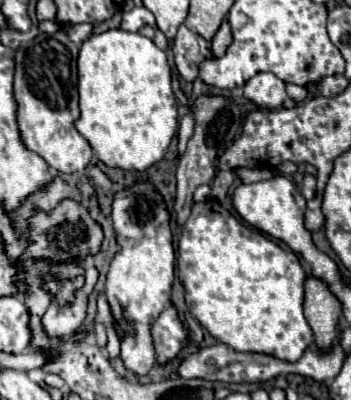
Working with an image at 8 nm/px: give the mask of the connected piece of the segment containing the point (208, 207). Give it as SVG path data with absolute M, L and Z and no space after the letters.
M210 198L210 200L204 200L204 202L196 202L192 206L192 214L188 218L188 222L182 226L182 236L178 240L178 280L184 288L184 298L186 298L186 306L190 310L190 314L220 342L232 346L234 350L238 352L262 352L262 354L270 354L270 356L276 356L280 360L286 360L286 362L296 362L304 350L314 342L314 334L312 334L312 328L308 326L306 318L304 318L304 280L306 280L306 272L298 260L298 254L292 252L290 248L282 248L280 244L272 242L266 234L262 234L260 230L248 226L248 224L242 224L238 218L234 218L224 206L220 206L218 200Z

